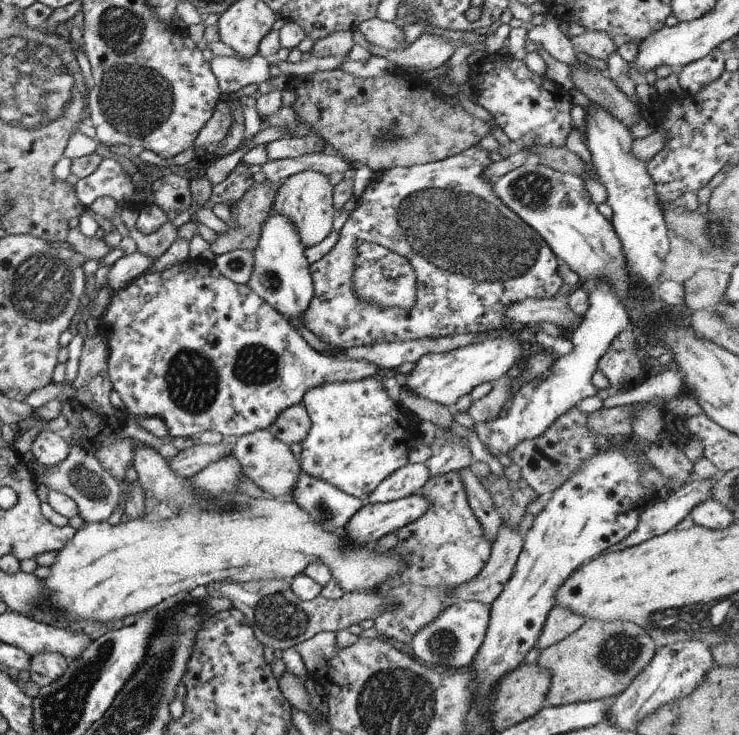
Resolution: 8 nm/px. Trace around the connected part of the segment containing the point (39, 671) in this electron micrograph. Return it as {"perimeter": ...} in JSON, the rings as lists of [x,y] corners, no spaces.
{"perimeter":[[[35,653],[30,656],[28,670],[24,677],[42,687],[61,676],[68,663],[59,653]]]}

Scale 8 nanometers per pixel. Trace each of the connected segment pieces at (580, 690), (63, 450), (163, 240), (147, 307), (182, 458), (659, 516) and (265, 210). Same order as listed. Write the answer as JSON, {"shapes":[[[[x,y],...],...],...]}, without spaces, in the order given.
{"shapes":[[[[587,619],[575,632],[538,654],[535,663],[550,672],[550,685],[543,706],[556,707],[619,694],[651,660],[655,646],[656,642],[647,631],[635,623]]],[[[40,431],[30,446],[32,458],[44,467],[60,463],[68,455],[69,449],[66,436],[52,431]]],[[[170,222],[163,223],[155,232],[144,235],[135,228],[129,228],[129,236],[135,242],[137,251],[154,261],[177,239],[177,231]]],[[[187,258],[184,262],[175,264],[161,273],[141,274],[134,278],[121,290],[111,294],[109,303],[99,316],[99,328],[97,334],[106,338],[108,346],[107,374],[112,384],[112,389],[118,393],[125,412],[135,417],[155,417],[166,425],[167,437],[193,439],[205,431],[215,431],[221,436],[241,436],[256,430],[267,429],[274,424],[278,415],[286,408],[299,405],[303,395],[313,387],[321,383],[342,383],[343,381],[358,381],[373,376],[378,368],[365,361],[354,361],[324,355],[312,349],[303,337],[299,336],[295,328],[271,305],[259,298],[248,286],[234,283],[225,278],[215,266],[205,259]]],[[[220,442],[216,445],[202,443],[178,451],[175,456],[166,460],[166,465],[174,475],[185,479],[210,462],[215,462],[225,455],[231,455],[230,452],[231,450],[228,451],[228,448]]],[[[715,476],[710,479],[699,479],[691,477],[683,486],[679,487],[676,491],[669,493],[663,500],[655,500],[645,506],[645,510],[639,515],[637,524],[630,530],[629,534],[626,534],[619,542],[612,544],[609,548],[606,548],[601,554],[612,553],[615,551],[623,550],[625,547],[632,547],[638,545],[644,540],[651,538],[655,535],[666,533],[673,528],[677,522],[687,516],[687,513],[698,503],[710,498],[710,488],[714,483]]],[[[266,180],[254,182],[252,187],[233,205],[228,205],[237,228],[229,229],[210,244],[213,254],[226,253],[235,249],[253,251],[257,246],[260,228],[272,208],[279,184]]]]}

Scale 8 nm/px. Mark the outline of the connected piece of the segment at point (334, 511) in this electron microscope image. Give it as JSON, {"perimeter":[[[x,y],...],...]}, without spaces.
{"perimeter":[[[301,470],[297,473],[290,495],[292,501],[327,533],[343,530],[349,517],[364,503]]]}

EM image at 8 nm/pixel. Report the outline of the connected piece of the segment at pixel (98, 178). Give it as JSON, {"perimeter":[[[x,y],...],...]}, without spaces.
{"perimeter":[[[103,159],[99,166],[85,178],[79,179],[74,184],[74,192],[77,200],[85,207],[89,206],[96,198],[109,197],[117,204],[131,205],[136,199],[136,188],[140,179],[138,176],[130,176],[123,170],[121,164],[115,159]]]}

